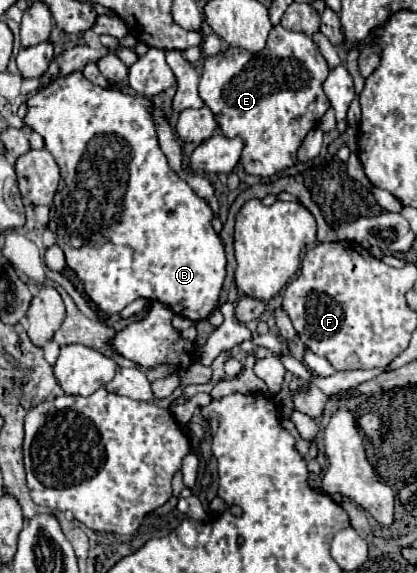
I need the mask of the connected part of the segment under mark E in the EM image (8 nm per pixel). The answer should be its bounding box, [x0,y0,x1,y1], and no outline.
[199,26,331,176]

